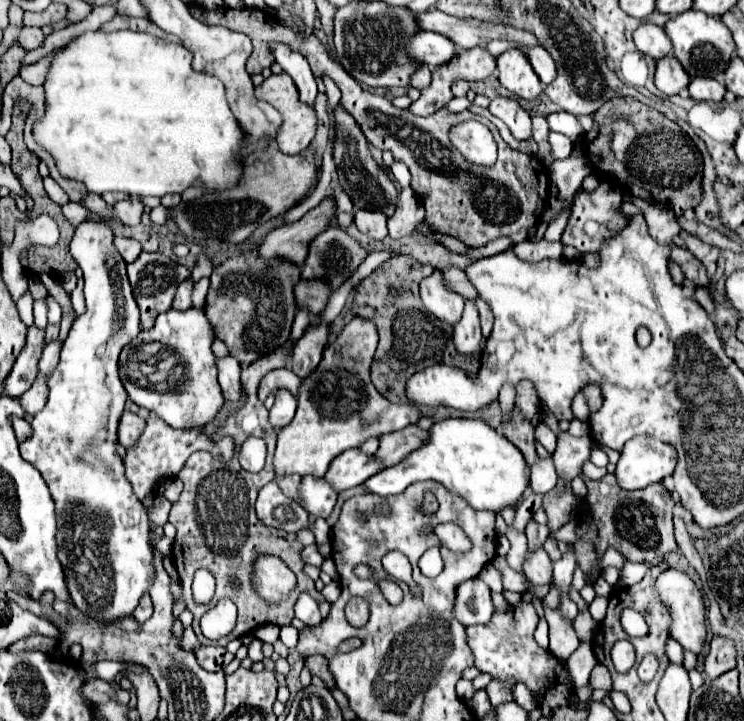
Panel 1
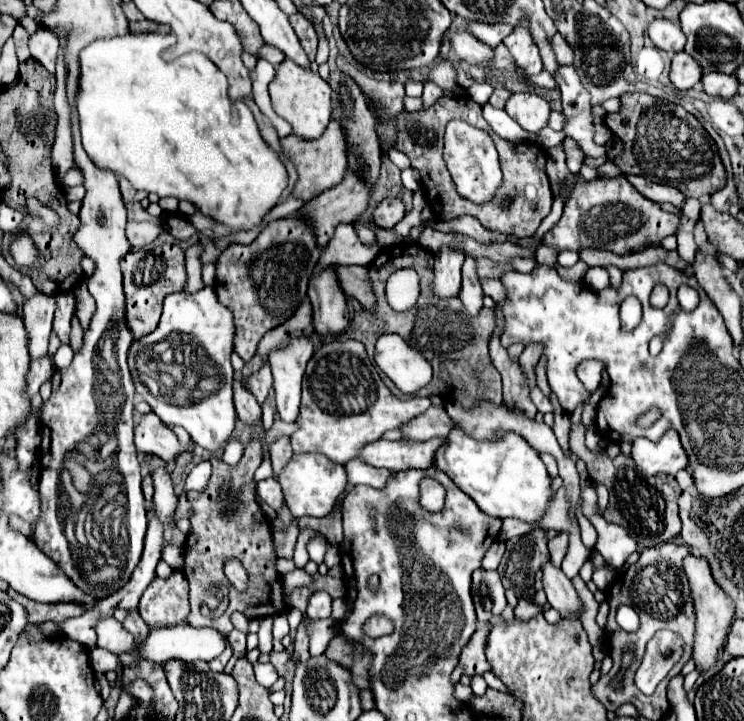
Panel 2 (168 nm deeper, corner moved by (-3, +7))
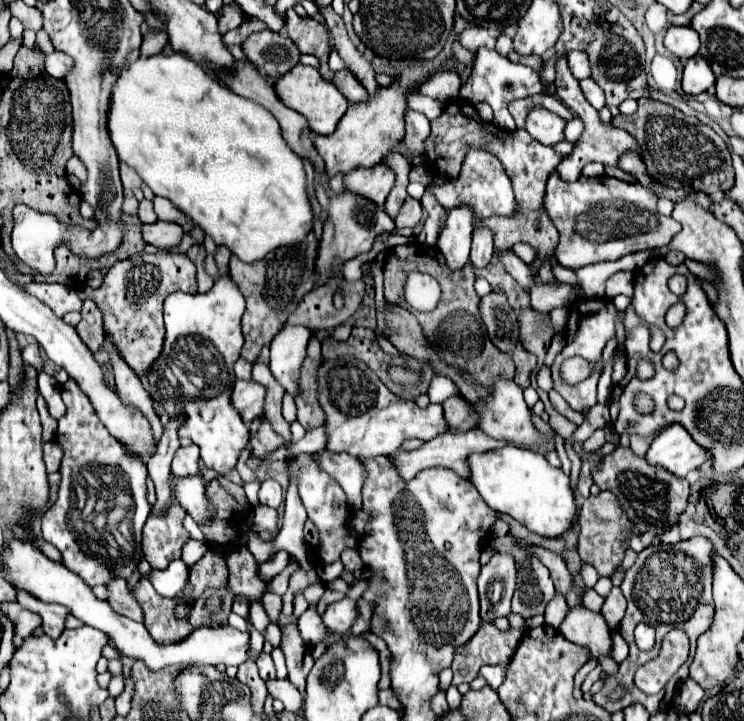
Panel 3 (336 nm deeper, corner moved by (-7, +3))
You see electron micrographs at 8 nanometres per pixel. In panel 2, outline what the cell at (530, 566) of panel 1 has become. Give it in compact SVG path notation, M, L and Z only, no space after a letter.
M545 561L541 571L543 571L543 589L551 607L557 609L561 617L567 617L573 611L579 613L581 603L577 599L577 593L571 581L565 577L565 573L559 567L555 567L551 561Z

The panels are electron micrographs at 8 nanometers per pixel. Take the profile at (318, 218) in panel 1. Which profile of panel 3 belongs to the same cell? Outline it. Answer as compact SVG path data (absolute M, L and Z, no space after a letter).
M385 163L375 167L357 167L345 177L345 189L369 197L373 203L383 205L395 183L395 171Z

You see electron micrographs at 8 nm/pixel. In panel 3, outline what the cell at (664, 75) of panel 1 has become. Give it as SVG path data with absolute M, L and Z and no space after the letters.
M699 55L691 57L683 69L683 79L681 79L683 91L689 95L699 95L713 85L715 85L715 75L709 63Z

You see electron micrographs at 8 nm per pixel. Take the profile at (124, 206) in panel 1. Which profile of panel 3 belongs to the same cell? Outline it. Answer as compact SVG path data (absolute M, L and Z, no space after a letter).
M121 163L121 181L125 189L139 189L143 185L137 171L133 171L133 167L129 167L127 163Z

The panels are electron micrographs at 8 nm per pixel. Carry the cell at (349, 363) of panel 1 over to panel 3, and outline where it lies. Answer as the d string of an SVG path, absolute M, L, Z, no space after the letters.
M351 355L321 365L319 401L327 415L327 449L347 451L353 457L395 455L401 443L407 439L431 441L449 431L441 405L429 403L425 409L421 409L415 401L405 401L393 395L369 367L361 365L361 361Z

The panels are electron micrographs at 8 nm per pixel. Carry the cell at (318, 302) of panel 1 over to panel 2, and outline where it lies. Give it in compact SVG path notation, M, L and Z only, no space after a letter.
M335 265L335 271L339 277L339 287L345 295L355 297L367 309L375 307L375 297L371 293L371 283L367 279L367 267Z

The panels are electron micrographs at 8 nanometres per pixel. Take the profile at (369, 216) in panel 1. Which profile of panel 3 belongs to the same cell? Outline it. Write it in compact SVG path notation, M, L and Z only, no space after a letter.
M407 197L397 219L395 219L395 227L397 229L403 229L403 227L415 227L423 217L423 209L421 209L421 203L413 197Z

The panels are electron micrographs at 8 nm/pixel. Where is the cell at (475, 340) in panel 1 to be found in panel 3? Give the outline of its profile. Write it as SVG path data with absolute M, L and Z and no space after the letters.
M477 227L473 231L473 247L471 247L471 257L469 263L473 267L485 267L495 253L493 247L493 231L485 227Z

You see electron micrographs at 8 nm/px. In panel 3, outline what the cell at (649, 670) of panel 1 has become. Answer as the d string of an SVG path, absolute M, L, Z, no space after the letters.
M671 629L665 639L657 659L647 661L635 673L635 685L643 693L659 693L671 675L687 661L689 657L689 639L681 629Z

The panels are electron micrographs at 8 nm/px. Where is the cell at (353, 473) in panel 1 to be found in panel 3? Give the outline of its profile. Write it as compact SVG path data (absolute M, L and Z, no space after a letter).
M475 427L475 429L463 431L463 433L451 433L451 431L449 431L449 433L443 433L443 435L435 437L433 441L423 443L421 449L415 449L415 451L403 451L403 449L401 449L401 451L397 451L397 455L393 455L391 459L395 461L399 473L401 473L401 477L403 477L405 481L413 479L421 469L441 467L441 465L443 465L443 467L449 467L449 469L453 469L457 475L469 479L469 475L471 475L471 469L469 469L469 455L493 451L493 449L499 449L499 447L503 447L503 445L507 445L507 443L505 443L505 441L499 441L499 439L493 439L493 437L489 437L487 433L483 433L479 427Z

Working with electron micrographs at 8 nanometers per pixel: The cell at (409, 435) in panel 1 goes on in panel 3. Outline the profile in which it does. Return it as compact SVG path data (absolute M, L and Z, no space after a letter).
M453 395L443 403L445 409L445 419L449 419L449 425L453 425L453 431L465 431L473 429L477 425L477 415L469 409L471 405L461 397Z

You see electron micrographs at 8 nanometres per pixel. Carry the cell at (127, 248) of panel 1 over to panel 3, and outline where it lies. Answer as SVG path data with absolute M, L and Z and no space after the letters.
M155 221L151 225L143 225L143 237L147 243L155 245L157 249L171 249L179 245L183 229L181 225L171 221Z

